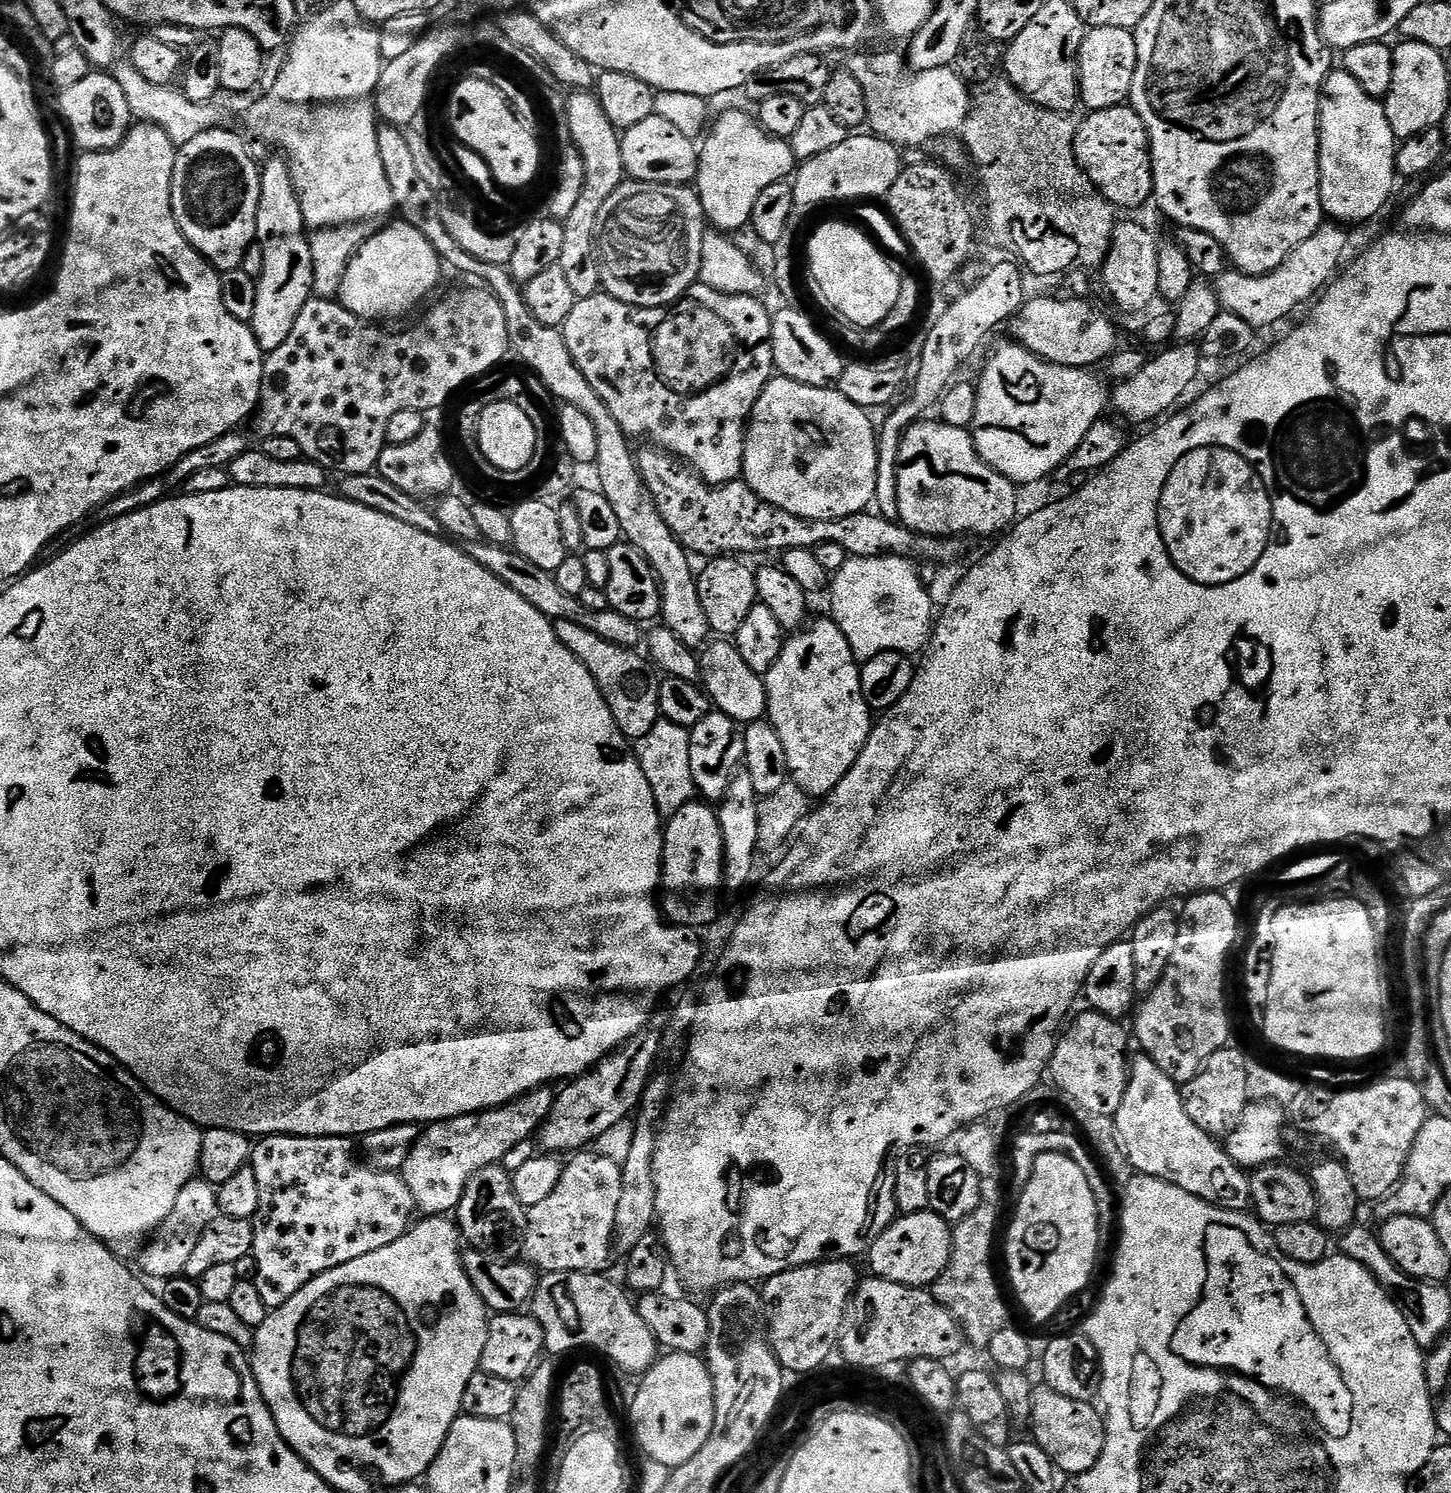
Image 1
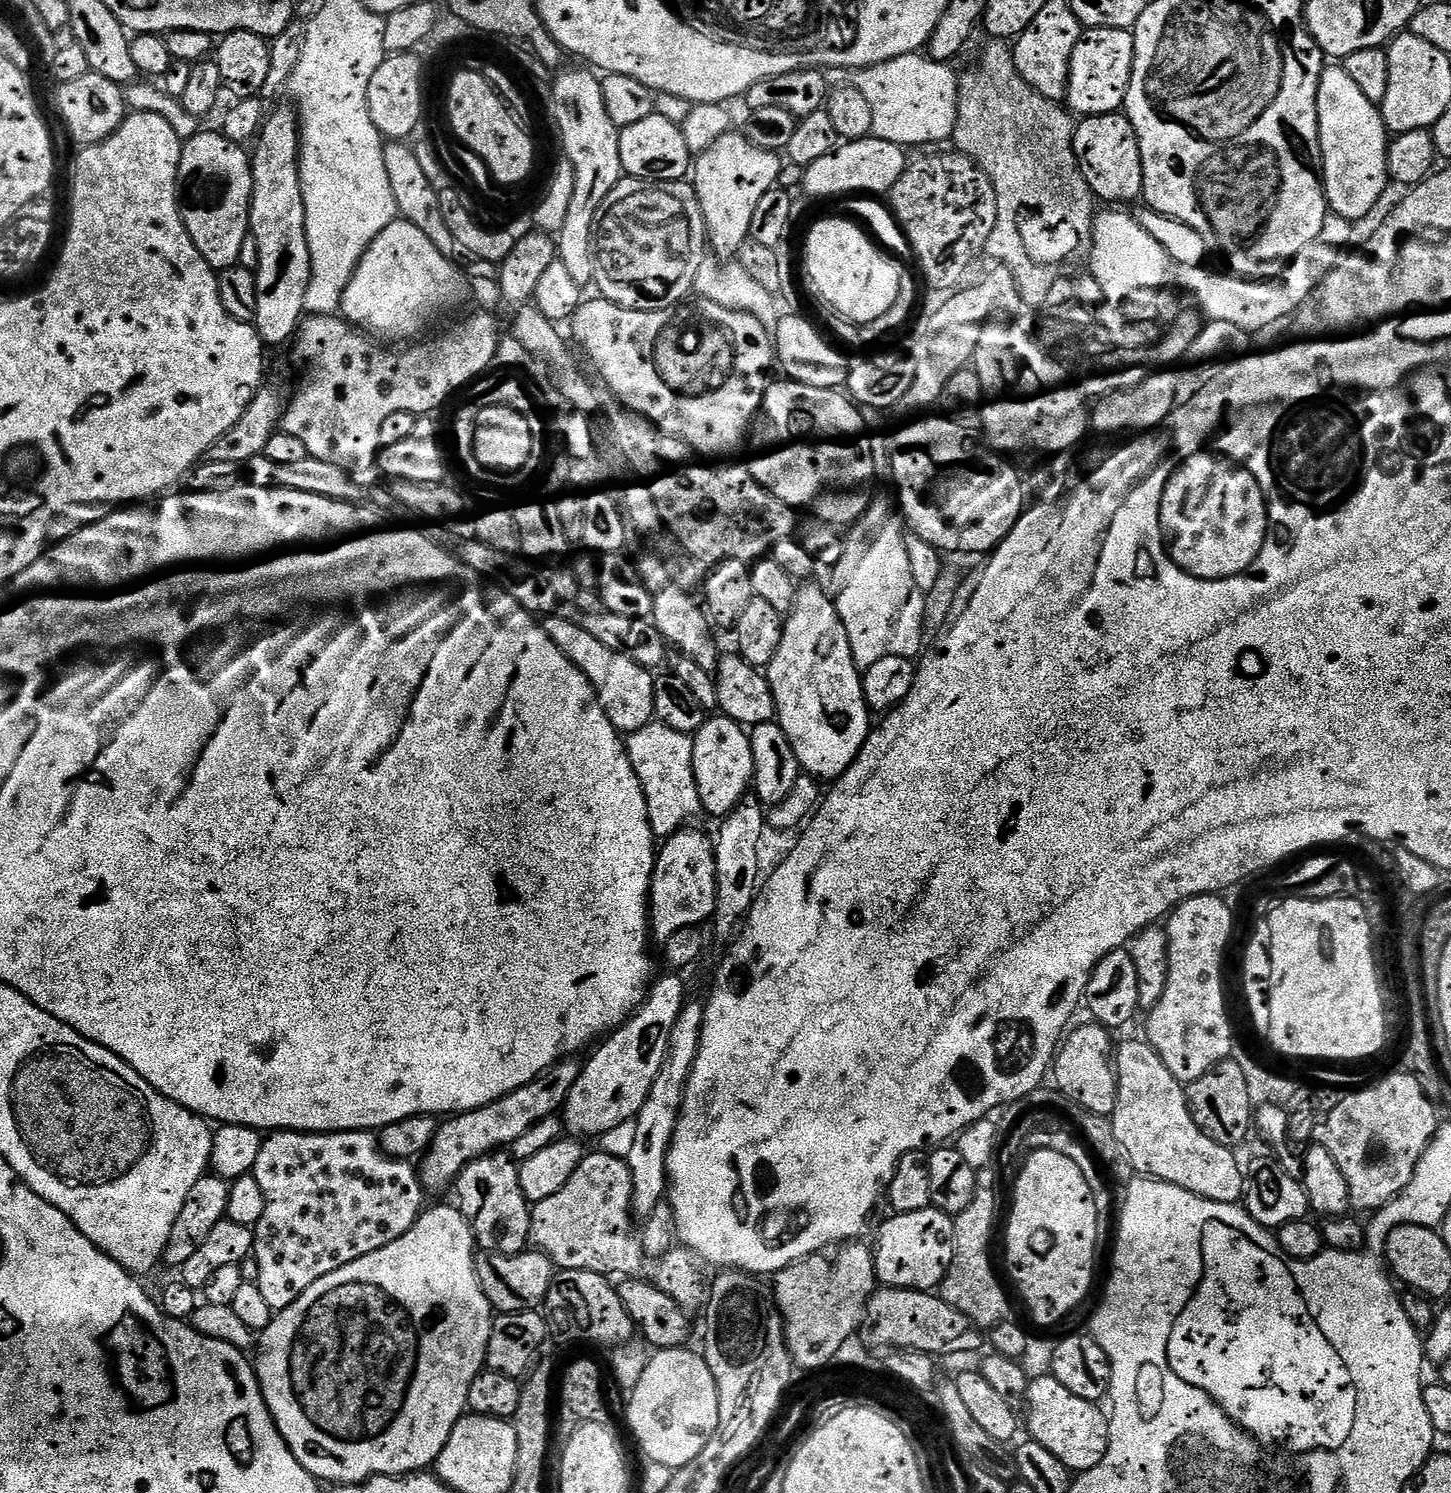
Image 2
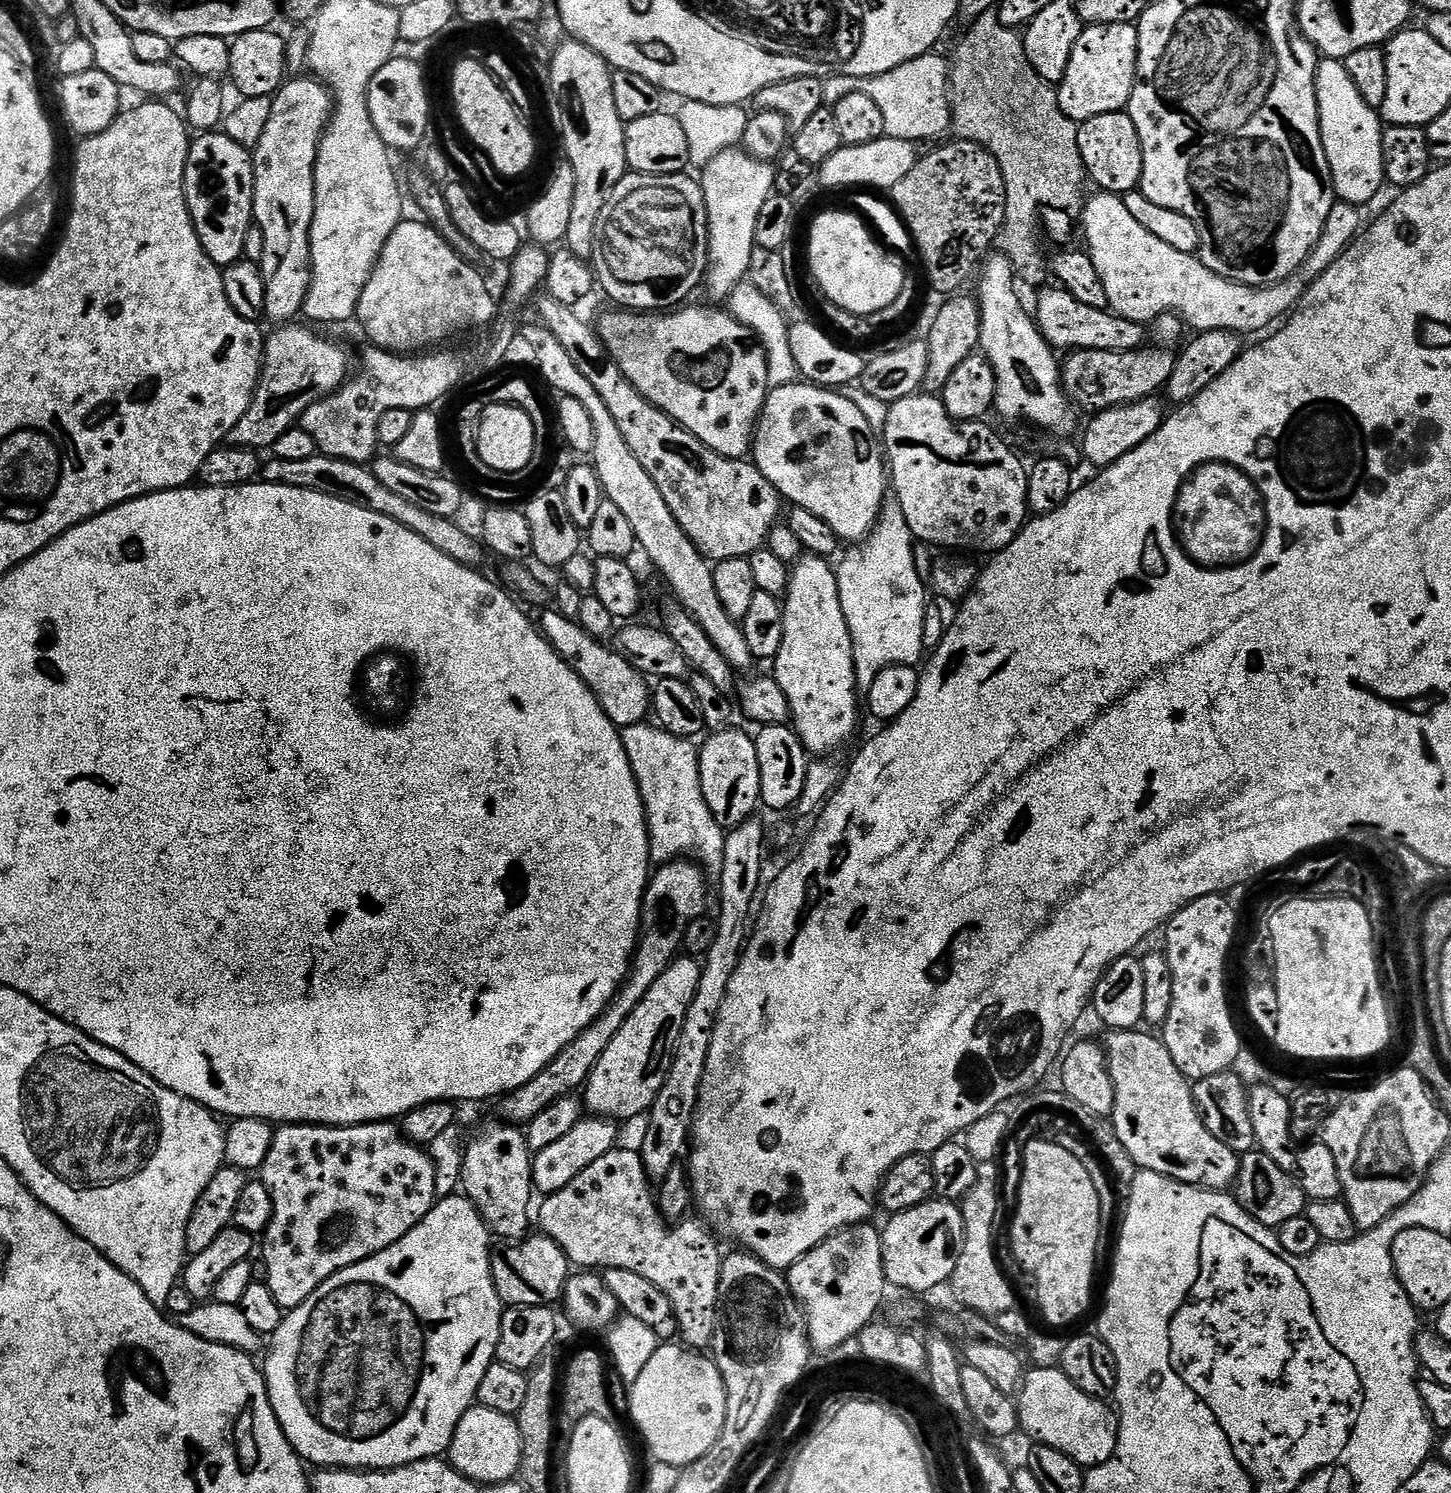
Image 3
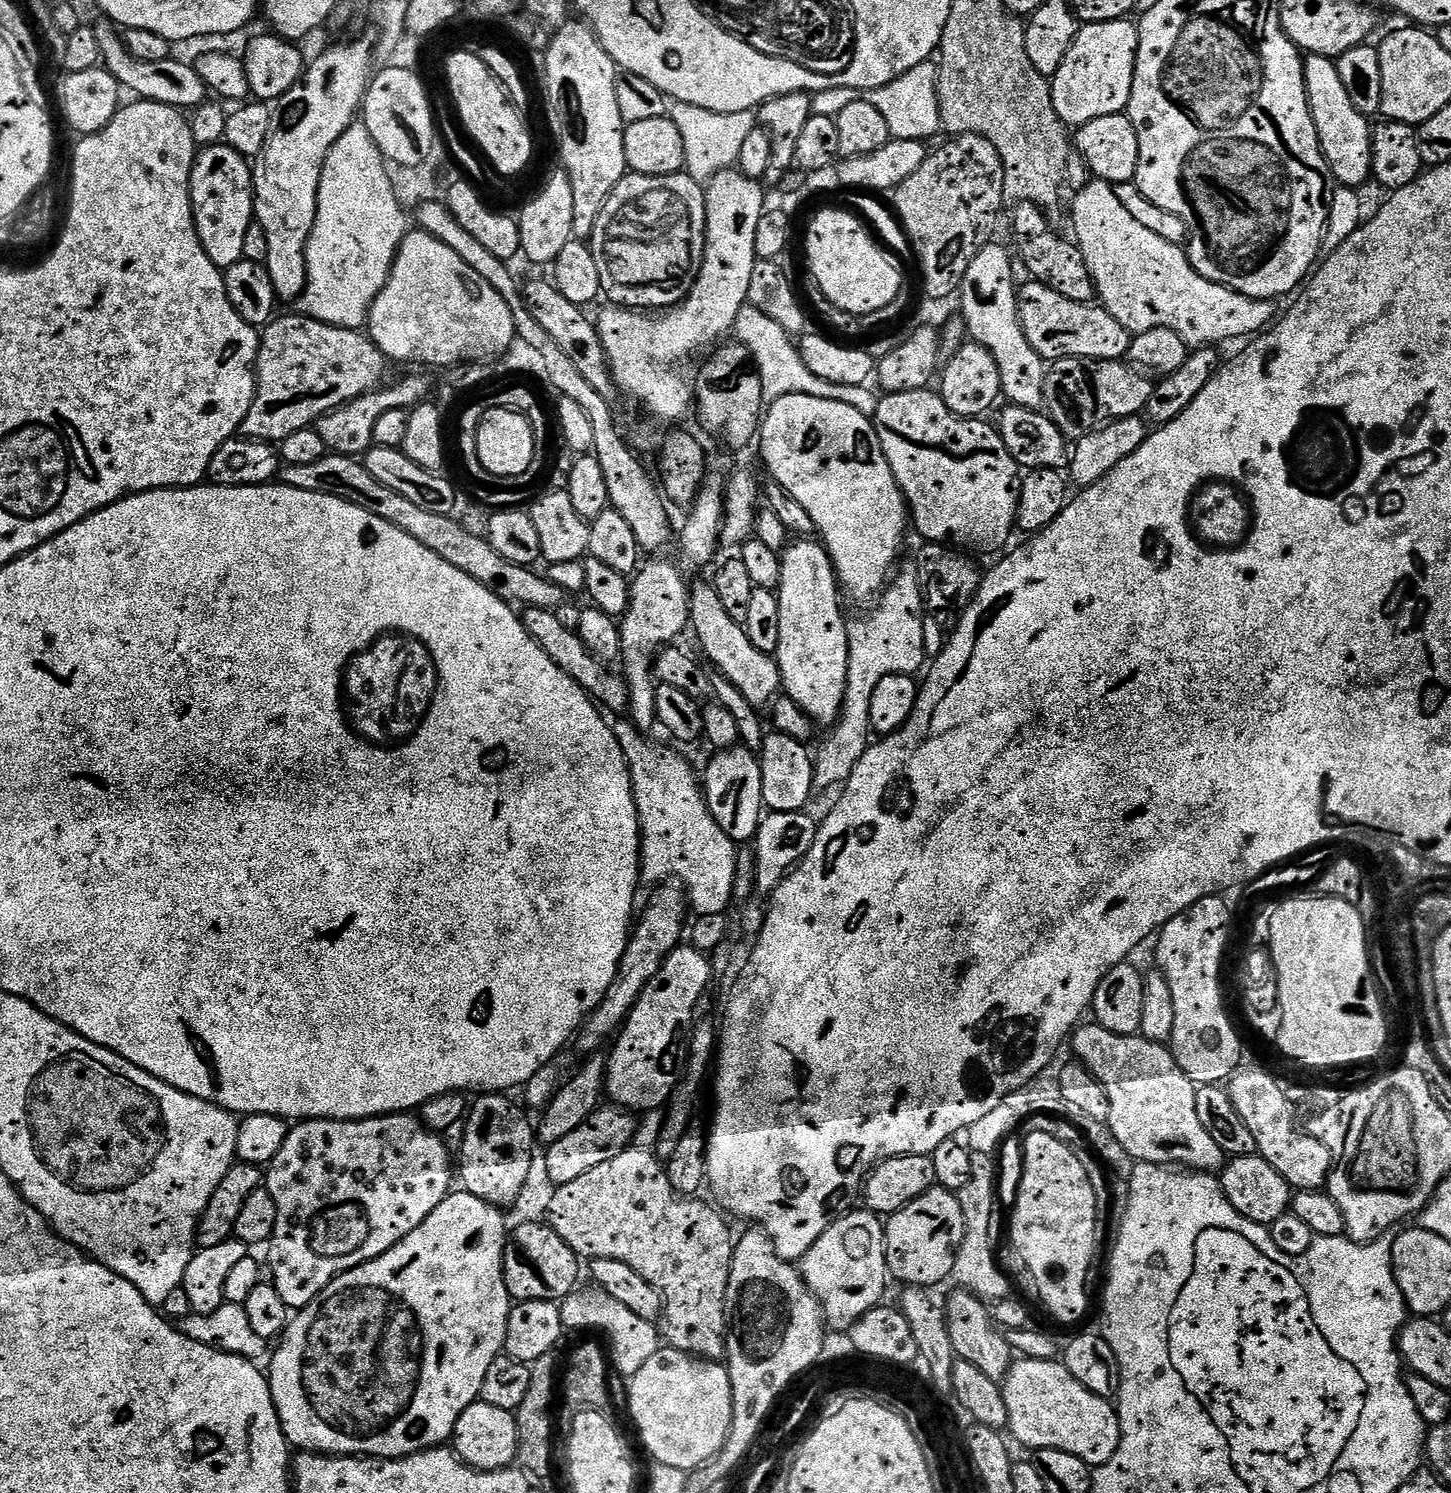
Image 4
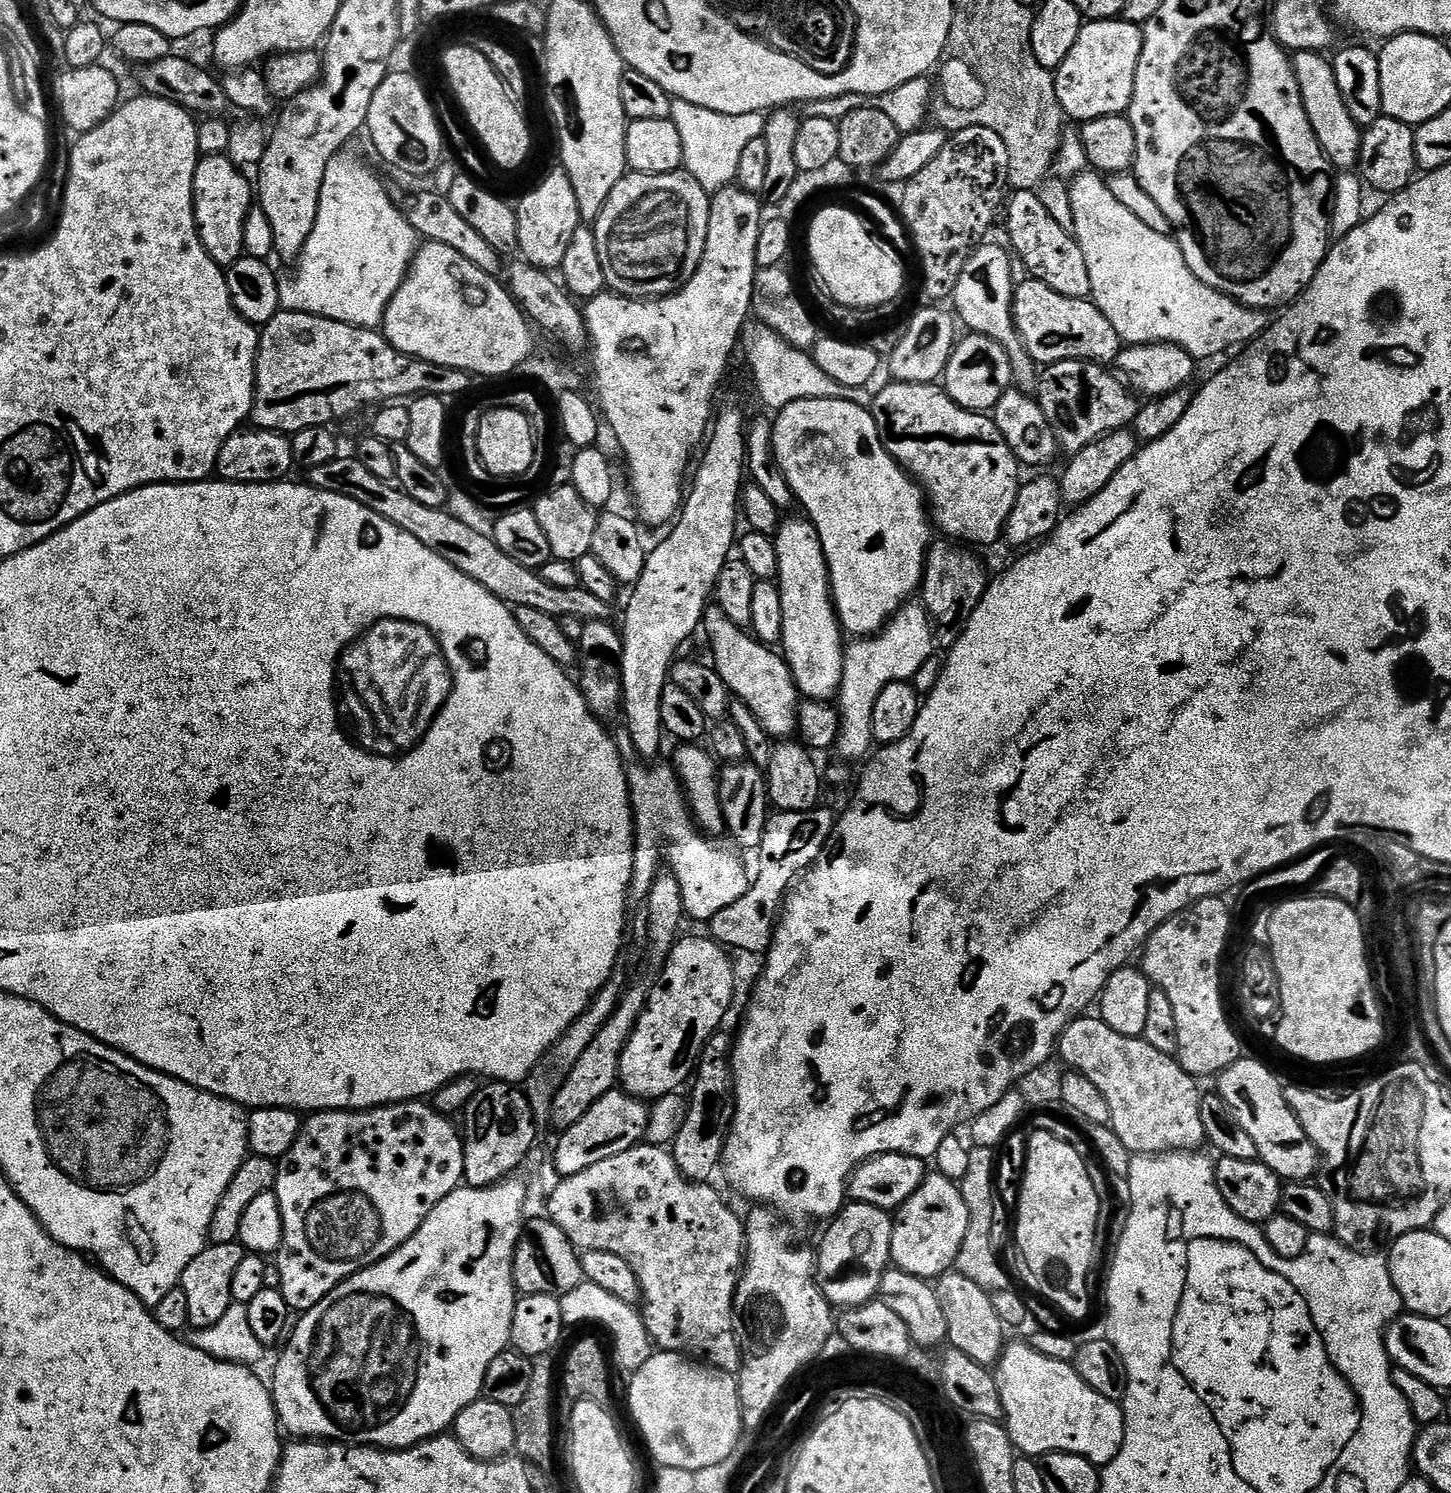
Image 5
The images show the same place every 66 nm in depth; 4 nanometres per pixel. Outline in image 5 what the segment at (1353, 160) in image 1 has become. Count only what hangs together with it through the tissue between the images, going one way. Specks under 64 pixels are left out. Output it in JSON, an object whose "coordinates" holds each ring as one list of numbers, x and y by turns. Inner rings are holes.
{"coordinates":[[1300,50,1295,53,1294,67,1300,93,1304,99,1304,109,1310,118,1320,147,1325,153,1353,152,1359,153,1362,148,1362,128,1354,122,1350,110,1346,110,1346,102,1342,98,1342,90,1338,90,1336,75,1331,63,1323,60,1321,53,1316,50]]}

